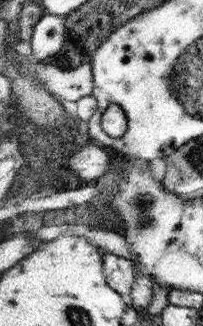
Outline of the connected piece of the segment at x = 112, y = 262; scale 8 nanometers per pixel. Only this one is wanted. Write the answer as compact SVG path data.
M106 251L107 281L124 296L131 297L137 282L136 263L121 255Z

